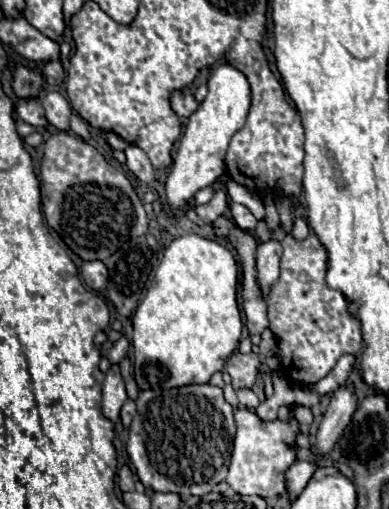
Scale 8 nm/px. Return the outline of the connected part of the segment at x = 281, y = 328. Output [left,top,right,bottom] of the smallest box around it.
[268,192,364,385]

